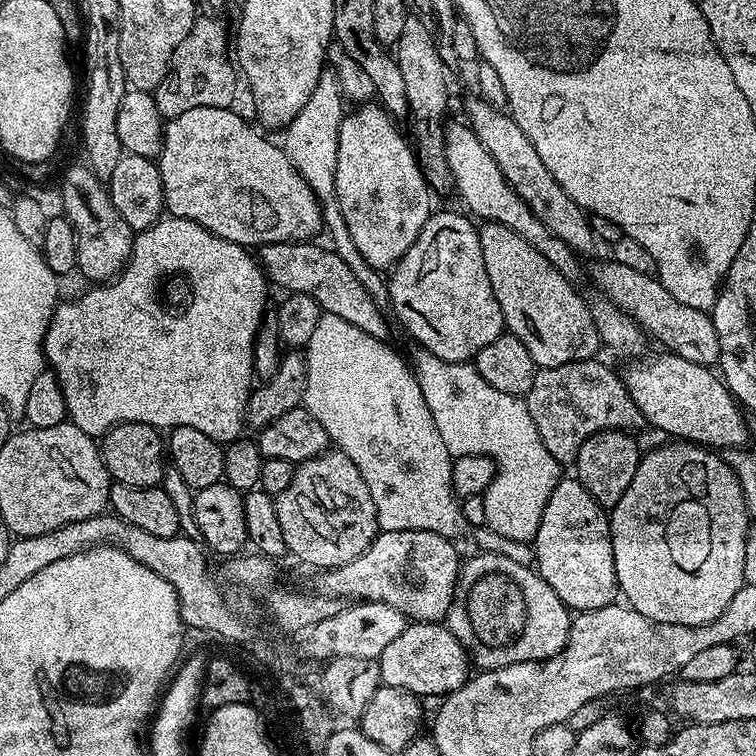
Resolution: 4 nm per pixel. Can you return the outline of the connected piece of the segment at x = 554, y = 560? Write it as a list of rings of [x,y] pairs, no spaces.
[[[561,478],[558,486],[554,486],[554,494],[550,494],[546,502],[546,510],[542,510],[542,522],[534,541],[534,567],[550,586],[550,590],[554,590],[554,594],[558,594],[558,598],[562,598],[562,602],[573,613],[598,610],[617,599],[618,585],[609,513],[575,478]]]

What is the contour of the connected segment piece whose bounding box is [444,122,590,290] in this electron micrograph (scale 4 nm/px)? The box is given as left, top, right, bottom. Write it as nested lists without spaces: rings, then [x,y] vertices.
[[[460,122],[460,124],[452,125],[449,123],[444,129],[444,141],[446,142],[446,160],[450,162],[454,192],[455,195],[458,194],[464,199],[465,206],[463,205],[463,207],[473,217],[481,216],[479,218],[481,221],[501,224],[514,230],[514,234],[518,234],[518,238],[526,238],[526,242],[530,242],[530,246],[534,246],[534,250],[538,250],[538,254],[542,254],[542,258],[546,258],[546,262],[550,262],[550,266],[554,266],[554,270],[558,270],[558,274],[562,274],[562,278],[566,278],[578,290],[583,289],[583,284],[589,283],[590,276],[585,268],[583,270],[580,266],[581,257],[573,248],[566,246],[566,242],[562,242],[562,238],[558,238],[553,232],[546,230],[546,226],[542,226],[542,222],[538,222],[538,218],[532,213],[530,206],[526,206],[526,202],[522,202],[522,198],[518,198],[518,194],[514,194],[510,182],[506,182],[506,178],[502,174],[498,162],[494,162],[494,158],[490,158],[490,150],[486,150],[486,146],[482,146],[482,142],[478,142],[478,134],[474,134],[474,130],[468,127],[467,123]]]

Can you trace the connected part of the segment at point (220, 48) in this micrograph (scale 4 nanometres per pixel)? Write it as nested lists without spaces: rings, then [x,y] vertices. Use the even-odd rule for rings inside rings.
[[[216,14],[197,15],[190,34],[178,42],[178,50],[170,58],[166,78],[156,87],[156,105],[165,118],[186,114],[186,110],[195,110],[197,106],[233,107],[238,72],[230,59],[230,30],[228,34],[227,26],[212,15]]]

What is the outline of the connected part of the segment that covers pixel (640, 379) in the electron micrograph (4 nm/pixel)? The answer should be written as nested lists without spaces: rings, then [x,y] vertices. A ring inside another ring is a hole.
[[[667,350],[661,353],[661,356],[652,356],[649,360],[629,363],[632,365],[622,372],[630,398],[634,398],[645,421],[665,432],[668,435],[665,437],[680,442],[713,450],[743,449],[747,445],[744,443],[750,439],[748,420],[723,379],[711,367],[686,362],[686,358],[678,358]]]

